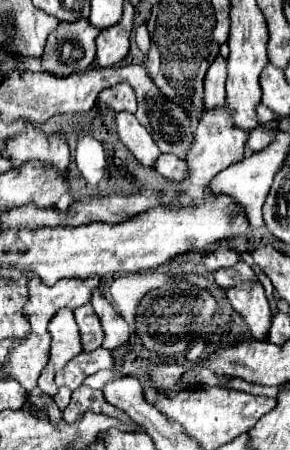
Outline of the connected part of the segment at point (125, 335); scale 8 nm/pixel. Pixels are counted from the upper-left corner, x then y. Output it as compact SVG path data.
M99 289L93 291L93 299L91 305L95 309L95 313L101 319L101 325L105 329L105 341L103 347L105 349L115 349L121 343L125 343L129 339L129 325L125 323L125 319L121 315L117 315L117 311L113 309L113 305L101 295Z

